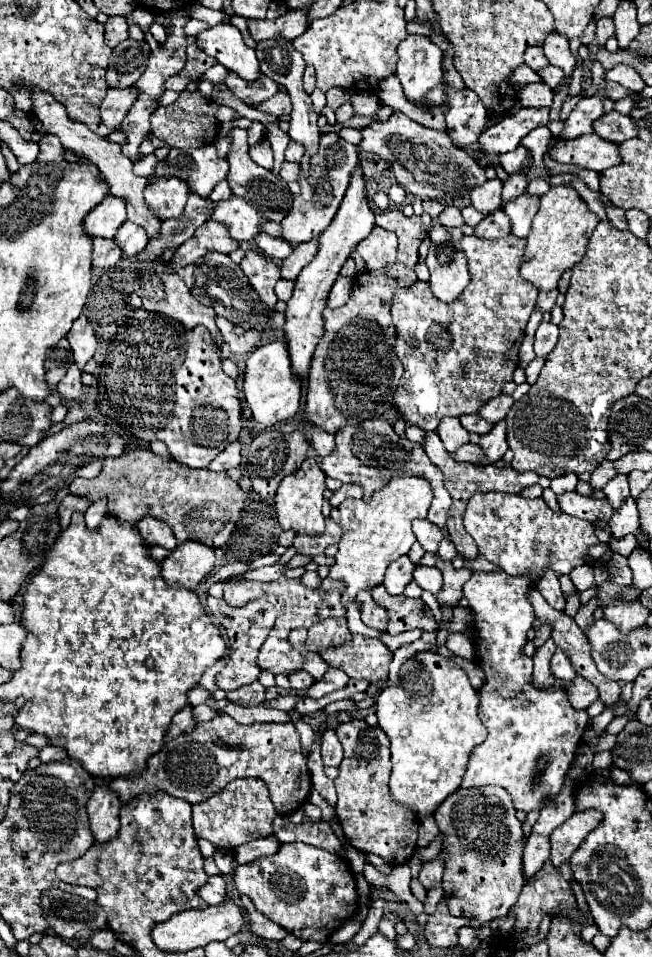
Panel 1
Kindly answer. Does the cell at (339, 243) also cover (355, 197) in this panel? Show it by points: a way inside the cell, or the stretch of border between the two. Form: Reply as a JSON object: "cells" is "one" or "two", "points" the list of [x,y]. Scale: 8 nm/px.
{"cells":"one","points":[[342,220]]}

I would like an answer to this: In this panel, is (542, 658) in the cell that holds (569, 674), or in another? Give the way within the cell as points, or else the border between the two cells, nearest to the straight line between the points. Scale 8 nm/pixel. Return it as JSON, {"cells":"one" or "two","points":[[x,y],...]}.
{"cells":"two","points":[[555,680],[555,677],[550,673],[550,661],[557,647]]}

